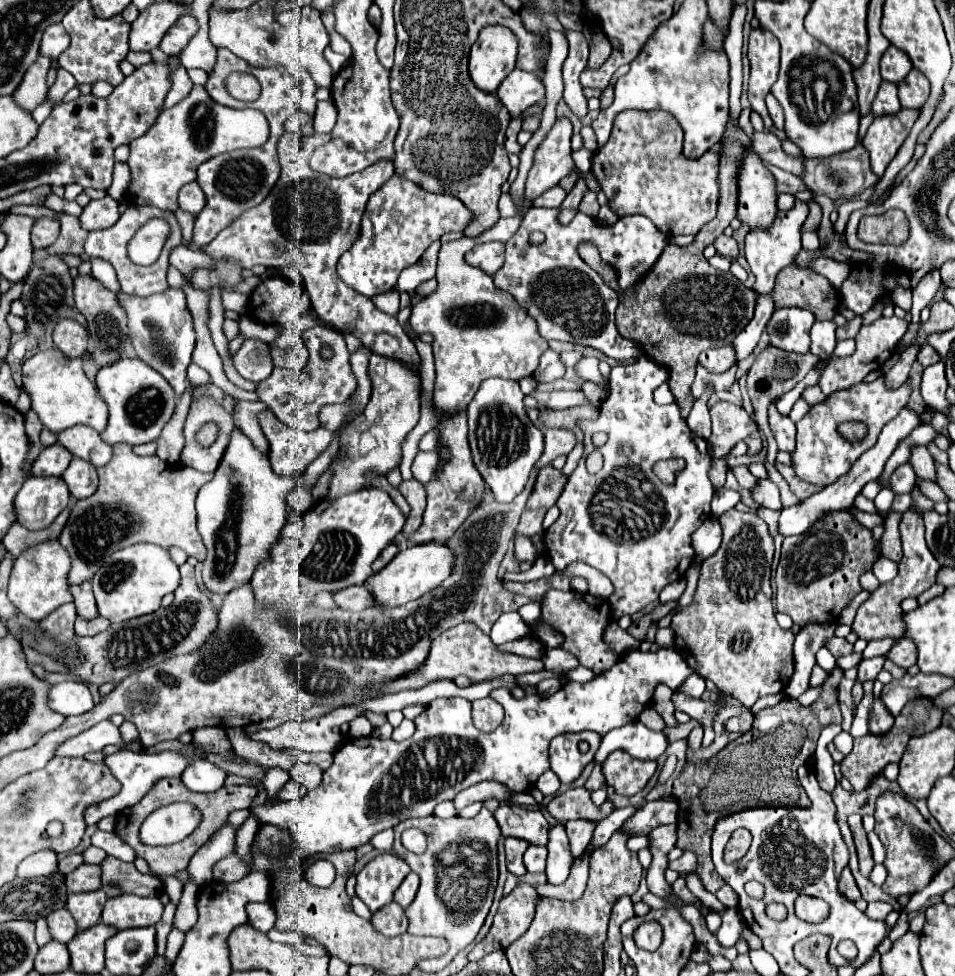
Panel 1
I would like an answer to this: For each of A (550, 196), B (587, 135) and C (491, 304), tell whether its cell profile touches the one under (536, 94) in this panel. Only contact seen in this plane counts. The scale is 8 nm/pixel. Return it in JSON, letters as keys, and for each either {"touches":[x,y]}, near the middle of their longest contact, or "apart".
{"A":"apart","B":"apart","C":{"touches":[545,88]}}

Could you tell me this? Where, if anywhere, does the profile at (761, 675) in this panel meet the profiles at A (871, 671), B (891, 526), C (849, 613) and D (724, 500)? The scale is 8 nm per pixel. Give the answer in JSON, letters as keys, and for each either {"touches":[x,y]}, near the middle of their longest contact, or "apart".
{"A":"apart","B":"apart","C":"apart","D":{"touches":[725,512]}}

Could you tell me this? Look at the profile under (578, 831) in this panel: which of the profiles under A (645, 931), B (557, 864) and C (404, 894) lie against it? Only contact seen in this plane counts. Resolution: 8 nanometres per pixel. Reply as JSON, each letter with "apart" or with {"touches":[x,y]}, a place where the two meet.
{"A":"apart","B":{"touches":[569,842]},"C":"apart"}

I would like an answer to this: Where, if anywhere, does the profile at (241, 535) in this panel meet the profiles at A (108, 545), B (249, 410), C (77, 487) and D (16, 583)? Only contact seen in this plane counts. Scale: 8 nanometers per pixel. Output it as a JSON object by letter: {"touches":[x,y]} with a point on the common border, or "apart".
{"A":{"touches":[196,519]},"B":{"touches":[251,443]},"C":"apart","D":"apart"}

